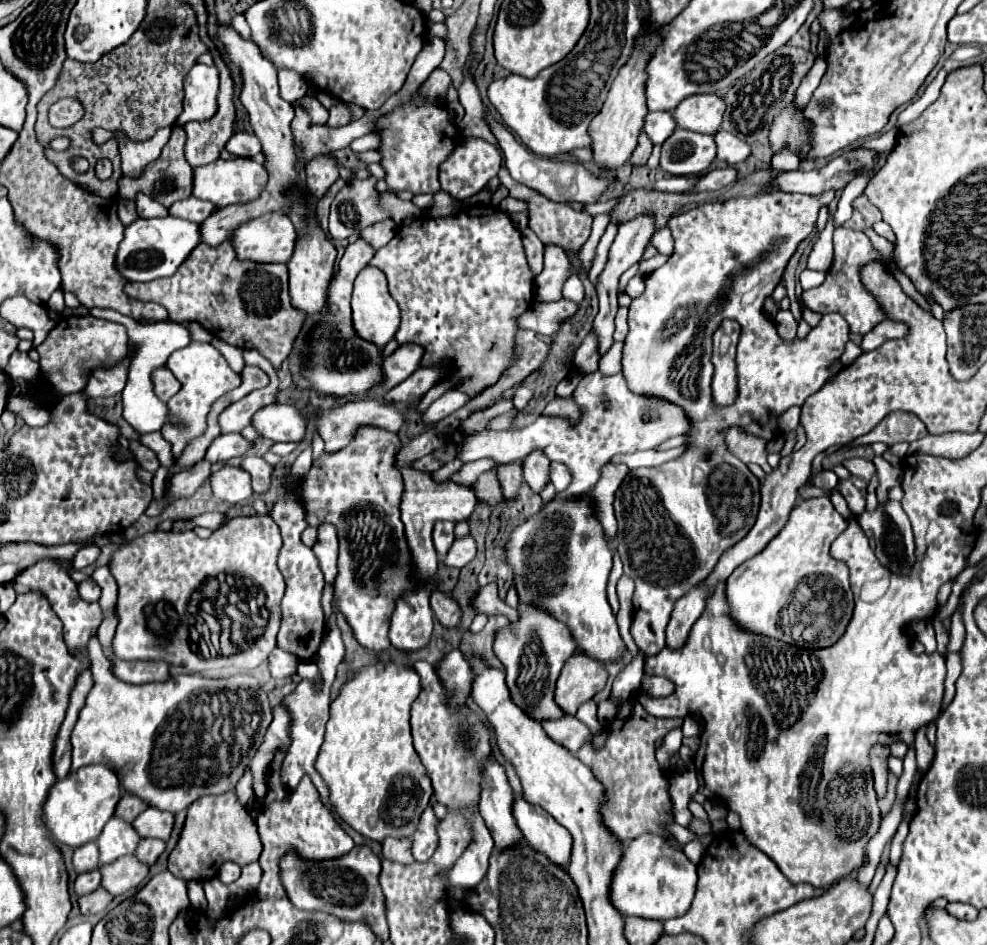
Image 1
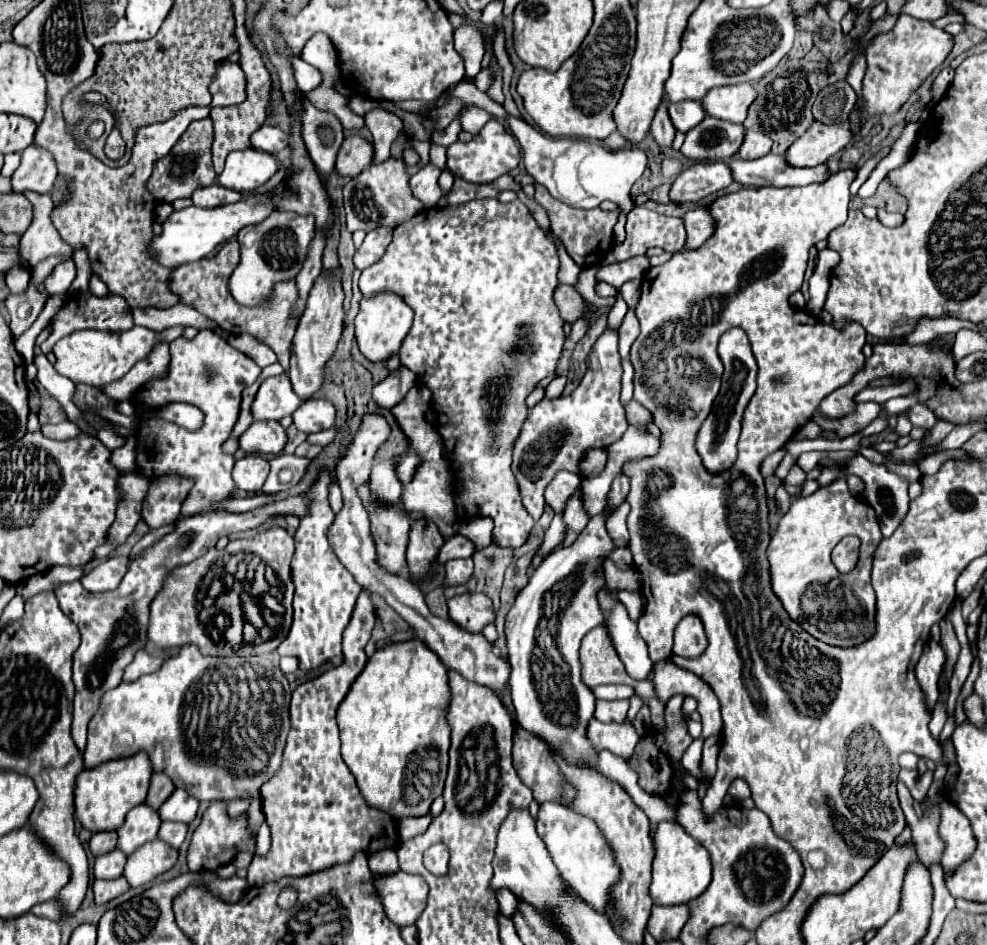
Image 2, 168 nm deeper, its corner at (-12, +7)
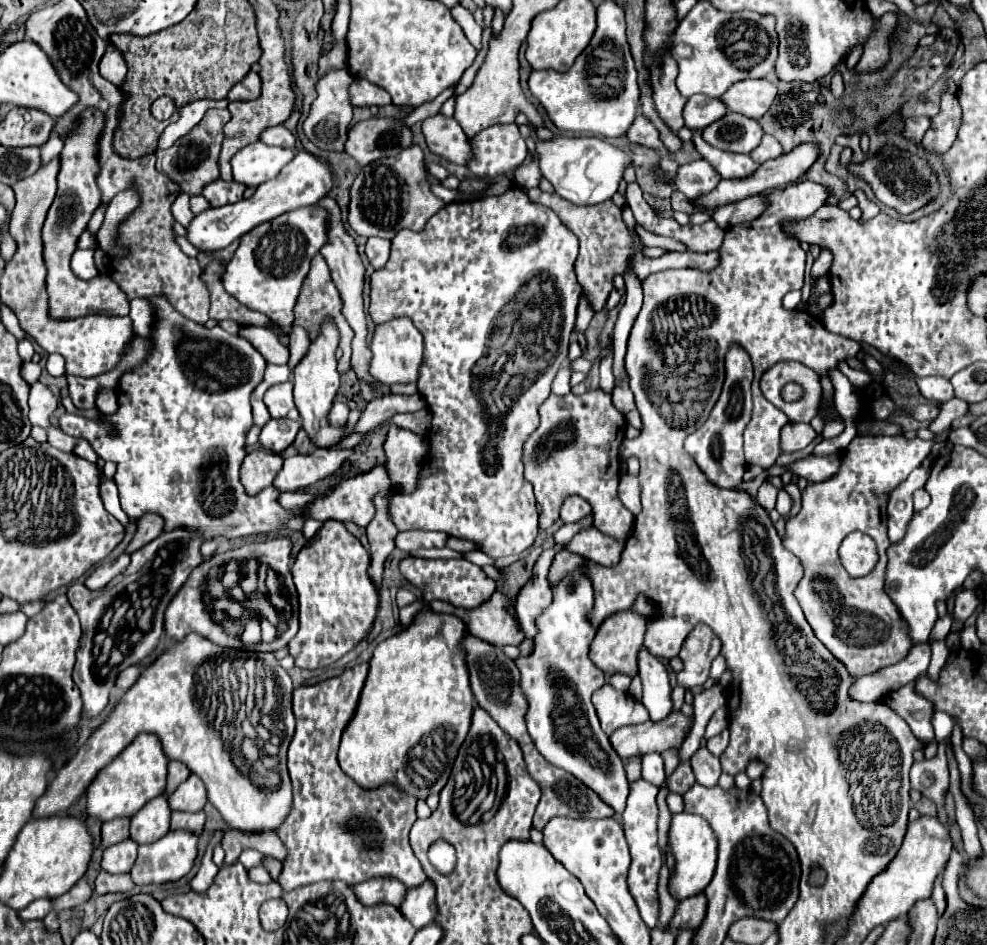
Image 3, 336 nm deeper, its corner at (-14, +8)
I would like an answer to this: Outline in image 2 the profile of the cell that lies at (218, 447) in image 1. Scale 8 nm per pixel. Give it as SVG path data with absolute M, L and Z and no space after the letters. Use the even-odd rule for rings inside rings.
M276 420L254 422L240 436L240 448L256 454L278 454L284 450L286 442L288 442L286 428L282 428Z

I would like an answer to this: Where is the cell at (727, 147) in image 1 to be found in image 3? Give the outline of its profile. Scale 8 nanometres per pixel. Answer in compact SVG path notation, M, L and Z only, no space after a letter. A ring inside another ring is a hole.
M764 135L762 141L760 141L760 145L750 153L750 157L752 157L756 163L764 163L764 161L768 161L768 159L776 159L776 157L782 155L782 153L784 153L784 151L782 151L780 143L778 143L774 137Z

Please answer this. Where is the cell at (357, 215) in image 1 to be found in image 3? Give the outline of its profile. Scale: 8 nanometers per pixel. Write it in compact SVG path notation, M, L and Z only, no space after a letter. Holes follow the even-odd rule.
M418 145L404 149L402 153L398 153L396 157L386 157L386 159L378 159L366 167L362 167L362 171L358 173L358 177L354 179L354 185L350 189L350 205L348 205L348 223L350 227L362 235L362 237L384 237L384 239L392 239L400 229L408 227L412 231L422 231L422 227L426 225L426 221L438 213L444 207L444 201L434 197L430 193L430 187L426 183L426 169L424 169L424 153Z

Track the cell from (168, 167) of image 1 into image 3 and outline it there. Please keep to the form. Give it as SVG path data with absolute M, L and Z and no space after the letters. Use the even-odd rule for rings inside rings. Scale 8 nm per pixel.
M210 109L186 137L178 139L170 149L158 153L160 171L168 175L174 183L178 183L182 193L200 195L204 185L220 177L218 175L218 153L220 153L220 143L222 143L222 127L228 119L230 119L228 109Z

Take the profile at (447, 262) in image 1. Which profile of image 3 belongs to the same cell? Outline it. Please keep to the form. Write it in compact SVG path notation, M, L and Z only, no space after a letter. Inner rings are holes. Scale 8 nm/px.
M520 187L510 189L508 193L500 197L486 197L476 201L460 201L450 203L442 207L430 221L426 223L426 229L422 233L414 233L412 229L402 229L402 233L396 233L392 239L392 253L388 263L374 271L370 275L370 317L374 323L382 323L384 317L410 317L416 325L416 329L424 337L424 357L422 357L422 369L418 371L418 393L424 397L430 413L432 413L432 429L428 435L430 441L430 455L422 467L418 489L410 495L396 493L390 503L392 521L398 531L444 531L454 537L464 537L470 541L476 541L482 545L482 551L490 555L492 559L516 555L526 551L536 535L538 535L538 511L532 487L524 487L522 477L522 445L528 439L528 435L538 427L538 407L544 403L544 399L550 395L550 385L562 367L564 359L568 357L568 343L570 333L574 329L576 319L576 307L582 287L576 281L574 273L574 261L578 255L578 237L562 225L558 215L538 203L532 203Z

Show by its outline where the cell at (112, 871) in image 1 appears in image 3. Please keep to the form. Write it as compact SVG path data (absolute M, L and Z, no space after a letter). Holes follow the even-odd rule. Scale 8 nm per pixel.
M168 831L162 839L138 847L138 857L134 861L134 867L130 869L130 877L136 885L178 881L192 869L192 863L196 859L196 847L198 847L196 835L186 831Z

